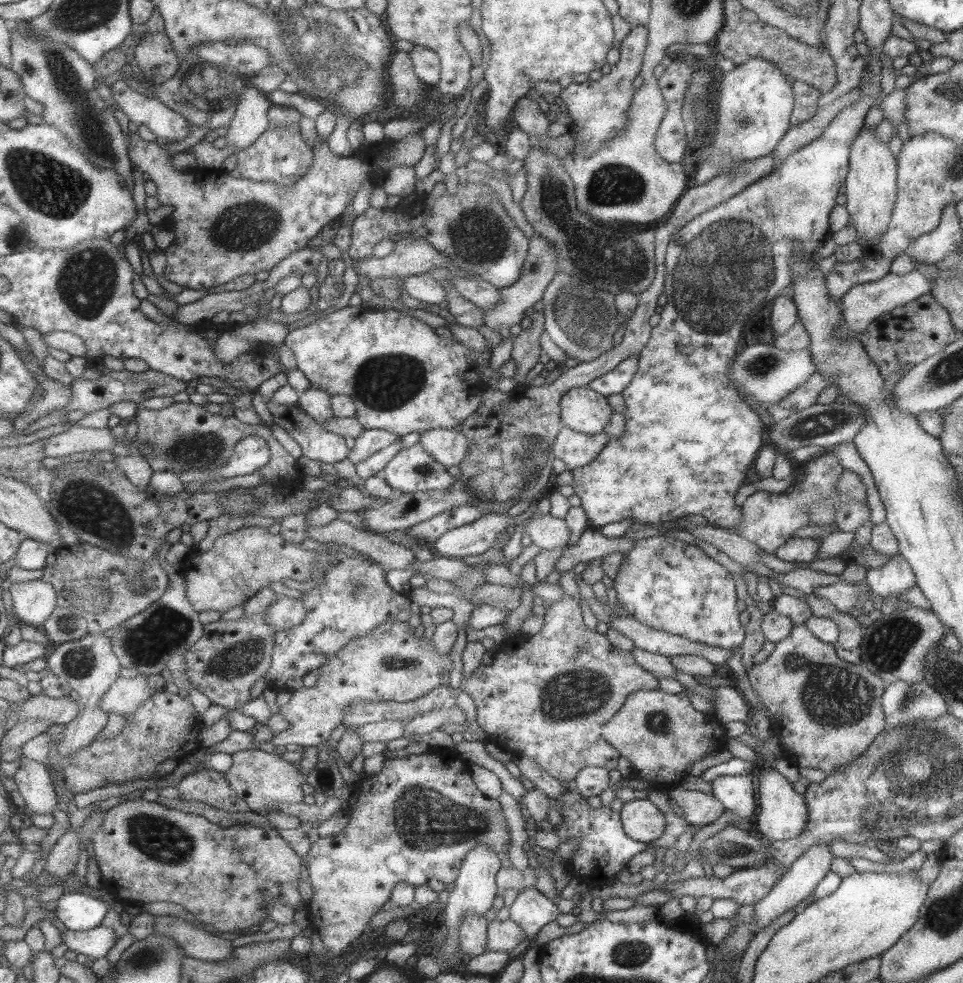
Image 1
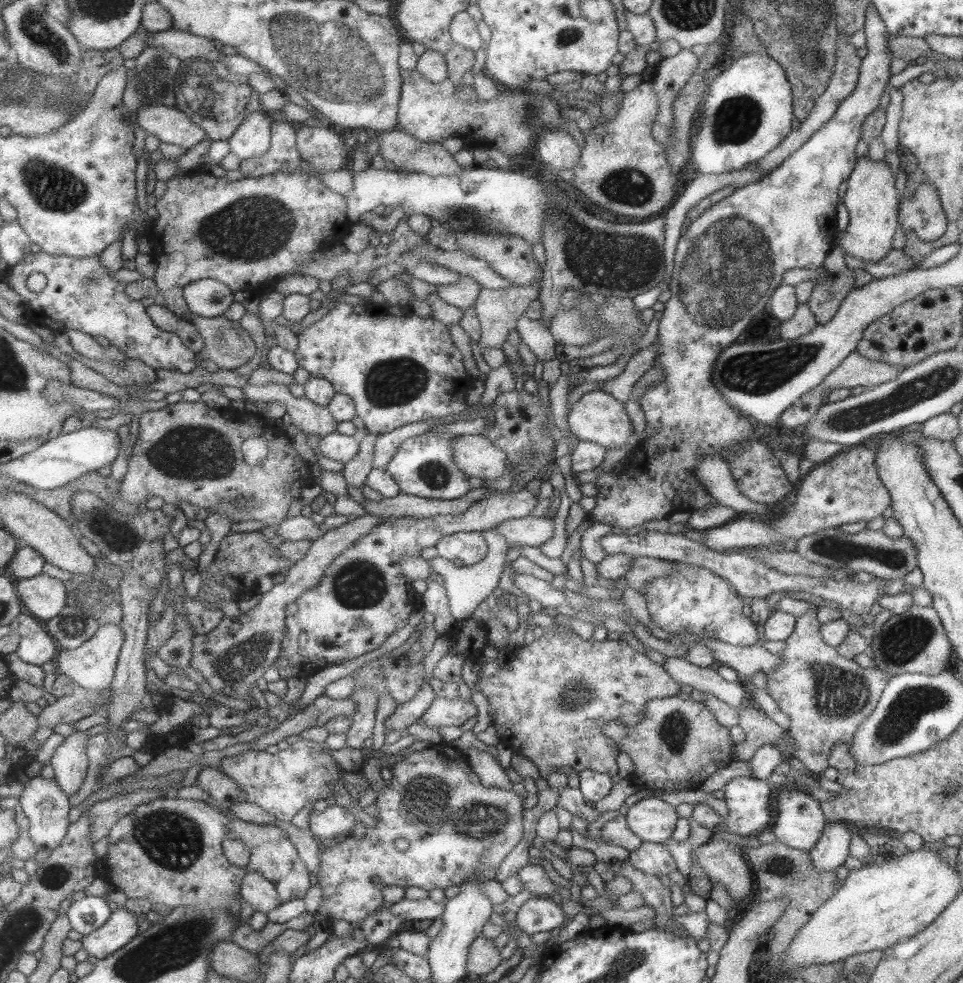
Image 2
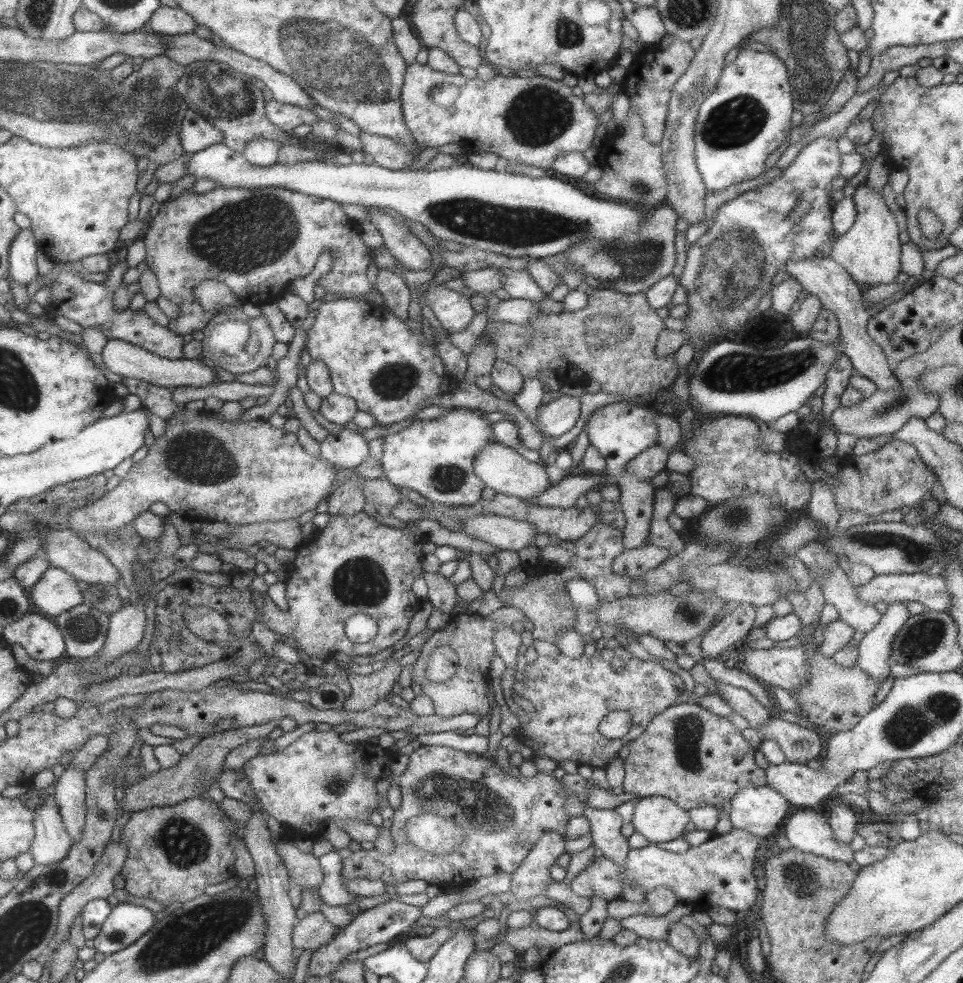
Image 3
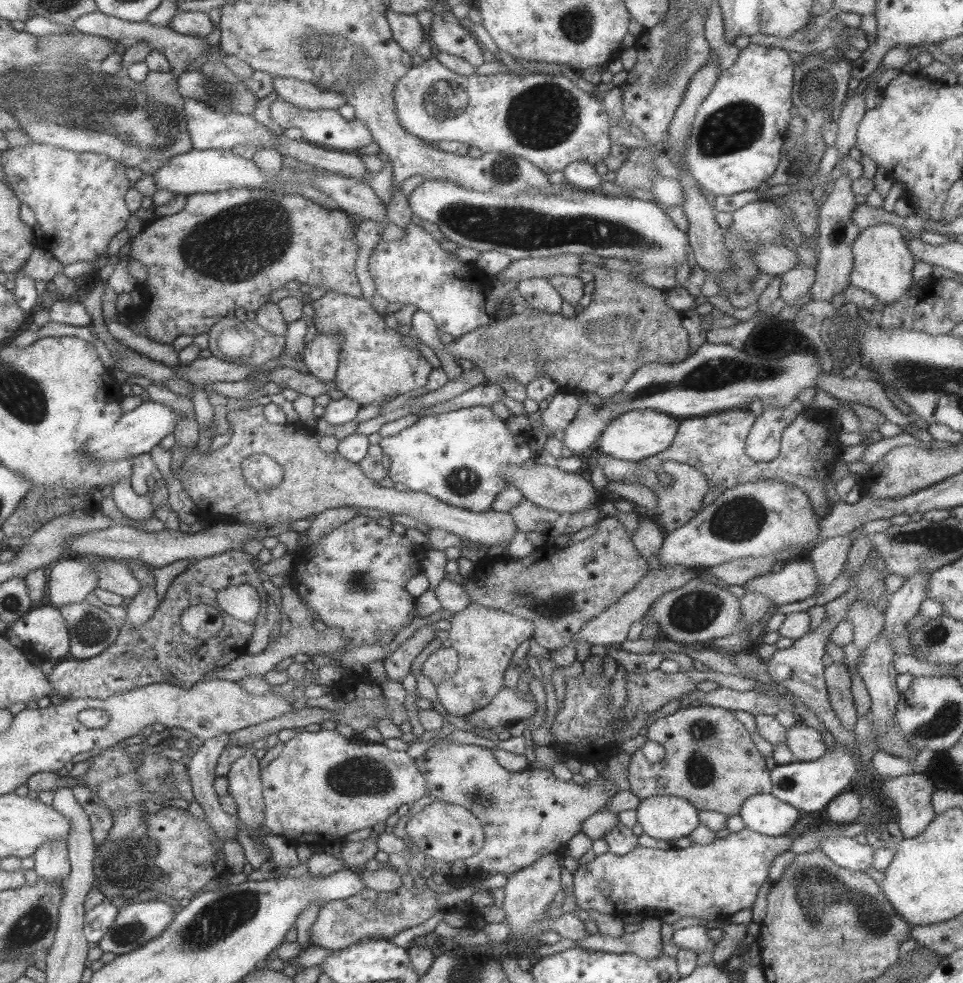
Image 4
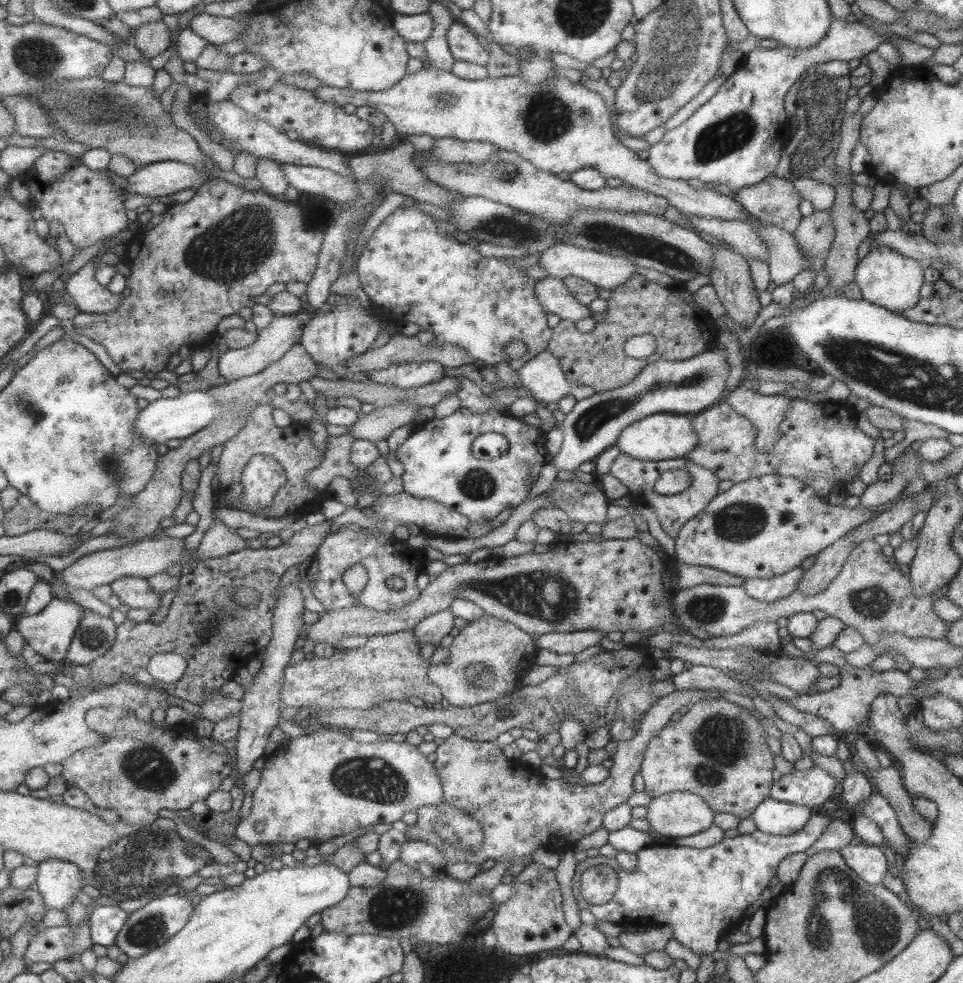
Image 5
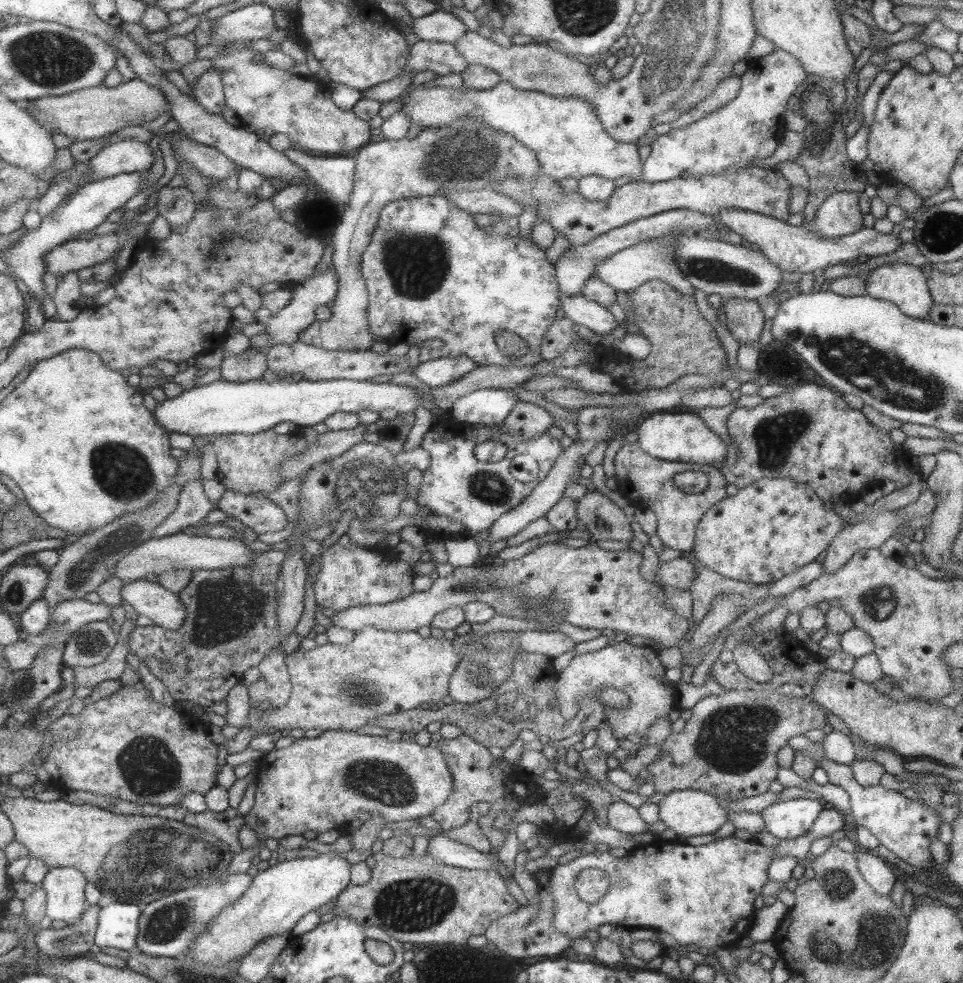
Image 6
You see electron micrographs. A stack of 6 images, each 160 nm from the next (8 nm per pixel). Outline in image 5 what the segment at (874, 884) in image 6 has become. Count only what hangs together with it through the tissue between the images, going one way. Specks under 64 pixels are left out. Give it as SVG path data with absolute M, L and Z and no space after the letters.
M859 842L856 845L849 843L837 851L843 857L845 864L867 884L882 882L887 861L879 847Z

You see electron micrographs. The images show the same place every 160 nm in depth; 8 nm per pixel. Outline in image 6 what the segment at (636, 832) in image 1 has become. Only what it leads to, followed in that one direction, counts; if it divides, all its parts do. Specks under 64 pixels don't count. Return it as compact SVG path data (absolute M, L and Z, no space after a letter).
M673 790L657 802L657 817L677 836L715 833L727 821L727 810L711 794L697 790Z

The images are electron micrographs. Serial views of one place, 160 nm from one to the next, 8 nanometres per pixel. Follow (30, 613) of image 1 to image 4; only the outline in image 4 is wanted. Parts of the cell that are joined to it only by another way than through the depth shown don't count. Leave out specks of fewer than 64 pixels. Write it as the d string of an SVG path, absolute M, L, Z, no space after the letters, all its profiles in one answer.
M93 560L56 561L46 568L46 598L44 603L59 608L81 602L95 586Z

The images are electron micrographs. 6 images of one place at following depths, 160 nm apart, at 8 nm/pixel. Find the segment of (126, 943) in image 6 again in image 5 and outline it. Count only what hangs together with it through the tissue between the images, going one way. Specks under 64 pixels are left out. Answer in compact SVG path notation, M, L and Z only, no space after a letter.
M97 903L85 921L89 927L92 944L101 944L105 947L113 944L115 935L128 917L128 913L113 904Z

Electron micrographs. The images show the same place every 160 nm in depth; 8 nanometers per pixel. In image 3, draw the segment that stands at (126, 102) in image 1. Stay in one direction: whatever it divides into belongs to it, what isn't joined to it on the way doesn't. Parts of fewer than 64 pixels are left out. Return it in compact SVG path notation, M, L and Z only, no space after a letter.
M188 109L182 118L178 137L181 148L191 155L206 146L221 143L222 134L208 118Z

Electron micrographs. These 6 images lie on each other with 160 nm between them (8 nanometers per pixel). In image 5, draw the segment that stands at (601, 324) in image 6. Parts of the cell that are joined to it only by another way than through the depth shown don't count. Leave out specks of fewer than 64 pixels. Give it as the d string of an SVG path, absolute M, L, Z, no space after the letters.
M541 278L535 282L535 299L539 300L545 313L557 315L561 320L572 323L589 318L591 311L575 301L575 297L567 291L561 279Z

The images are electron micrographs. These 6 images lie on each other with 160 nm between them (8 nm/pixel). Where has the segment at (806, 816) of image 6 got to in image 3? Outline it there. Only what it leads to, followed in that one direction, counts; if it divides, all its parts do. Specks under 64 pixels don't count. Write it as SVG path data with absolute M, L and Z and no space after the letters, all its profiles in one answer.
M767 785L737 790L730 804L731 829L740 829L763 838L775 832L794 809Z

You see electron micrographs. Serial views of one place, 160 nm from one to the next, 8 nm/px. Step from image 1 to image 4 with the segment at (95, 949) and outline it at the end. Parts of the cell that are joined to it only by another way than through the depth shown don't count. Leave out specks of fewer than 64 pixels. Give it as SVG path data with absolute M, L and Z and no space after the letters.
M131 900L117 911L110 927L95 945L102 952L130 953L165 929L174 914L163 902Z

